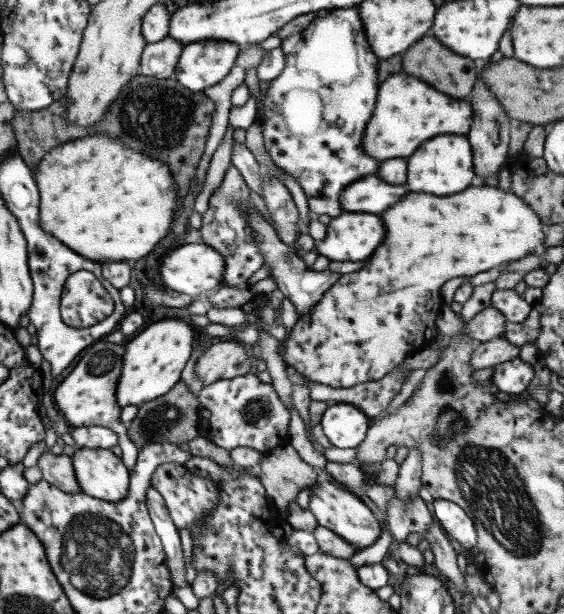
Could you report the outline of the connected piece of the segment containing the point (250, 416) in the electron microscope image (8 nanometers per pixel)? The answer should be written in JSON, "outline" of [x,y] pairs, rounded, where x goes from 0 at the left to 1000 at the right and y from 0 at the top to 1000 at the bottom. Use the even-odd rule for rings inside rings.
{"outline":[[[450,604],[418,616],[378,622],[356,632],[348,651],[355,710],[388,730],[406,735],[424,726],[470,736],[505,726],[512,720],[509,695],[516,678],[511,666],[495,651],[482,629],[461,622]]]}

